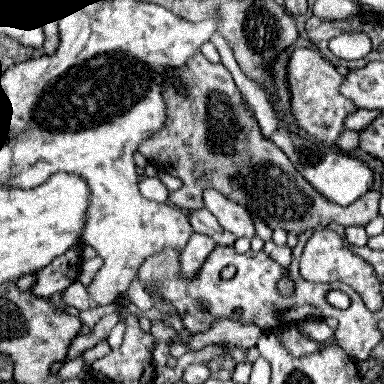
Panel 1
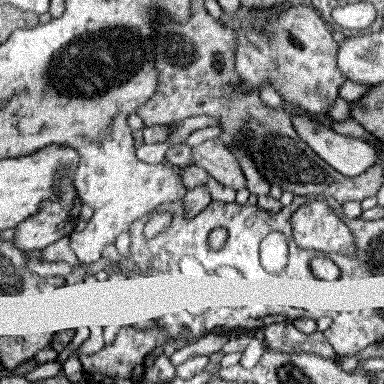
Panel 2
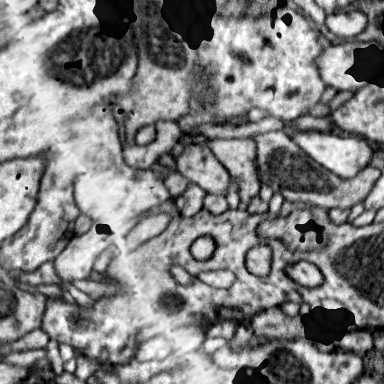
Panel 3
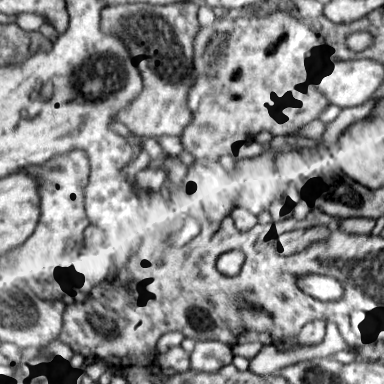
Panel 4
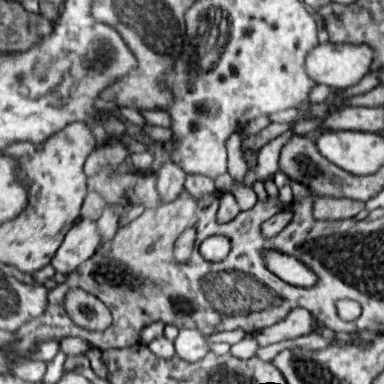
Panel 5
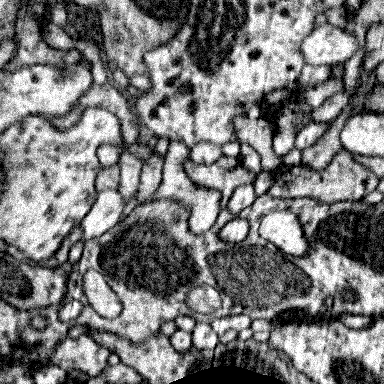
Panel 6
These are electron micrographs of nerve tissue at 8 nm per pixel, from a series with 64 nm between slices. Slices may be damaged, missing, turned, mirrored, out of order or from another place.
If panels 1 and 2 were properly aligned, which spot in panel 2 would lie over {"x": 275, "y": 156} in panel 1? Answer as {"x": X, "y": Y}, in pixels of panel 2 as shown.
{"x": 274, "y": 118}

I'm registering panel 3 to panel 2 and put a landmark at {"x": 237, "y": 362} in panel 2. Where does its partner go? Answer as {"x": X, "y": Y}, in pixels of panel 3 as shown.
{"x": 225, "y": 346}

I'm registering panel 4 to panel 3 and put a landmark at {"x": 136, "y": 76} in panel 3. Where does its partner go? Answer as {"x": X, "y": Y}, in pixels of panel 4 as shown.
{"x": 146, "y": 98}

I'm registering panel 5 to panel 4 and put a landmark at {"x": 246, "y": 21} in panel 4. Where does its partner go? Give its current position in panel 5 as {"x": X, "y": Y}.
{"x": 244, "y": 2}

